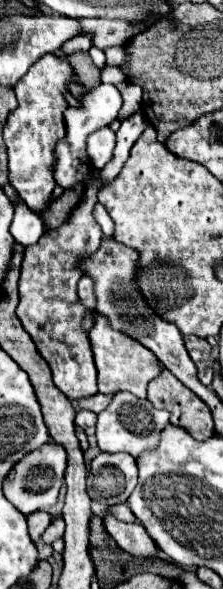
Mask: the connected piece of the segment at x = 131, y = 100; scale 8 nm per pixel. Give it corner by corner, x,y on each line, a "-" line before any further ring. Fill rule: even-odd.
123,82
117,86
121,96
123,96
123,108
119,110
119,120
135,114
137,110
141,110
141,94
143,90
135,84
129,84
129,82

